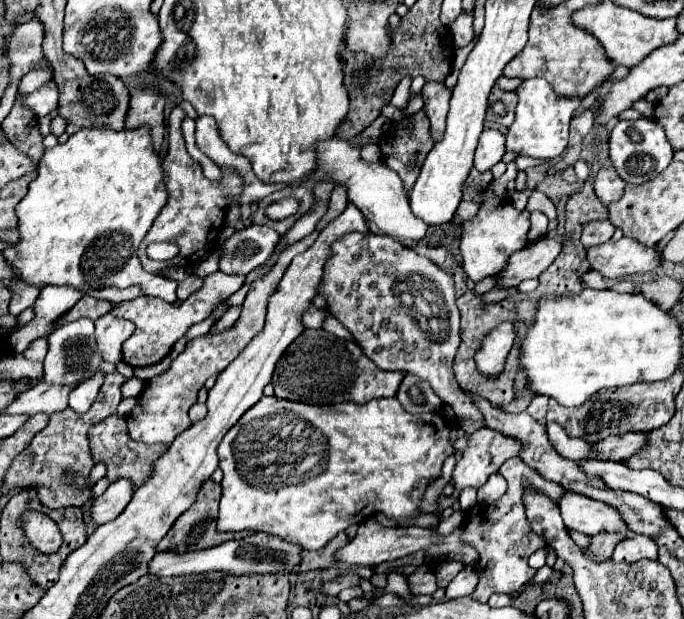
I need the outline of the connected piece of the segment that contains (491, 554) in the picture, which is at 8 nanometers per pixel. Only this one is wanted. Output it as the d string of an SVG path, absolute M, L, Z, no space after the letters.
M512 457L508 459L498 473L508 481L508 491L492 505L486 505L484 511L478 511L478 505L471 508L466 513L463 522L464 535L468 537L468 541L472 541L472 545L478 551L478 561L476 561L476 571L478 571L478 585L472 593L472 599L486 603L490 599L490 595L494 593L514 593L518 591L524 583L528 583L534 575L536 569L532 569L528 565L528 557L546 545L546 539L542 535L532 533L526 513L524 513L524 491L530 487L538 489L540 493L546 493L554 503L560 501L560 497L566 493L564 487L556 485L554 481L548 481L544 477L540 477L540 473L534 473L532 467L528 467L520 457Z

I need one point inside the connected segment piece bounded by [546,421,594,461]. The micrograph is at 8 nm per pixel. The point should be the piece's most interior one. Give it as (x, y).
(567, 446)

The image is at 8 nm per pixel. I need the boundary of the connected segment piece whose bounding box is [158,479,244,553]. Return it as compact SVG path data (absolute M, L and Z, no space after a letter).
M208 479L200 493L198 499L192 503L192 507L188 511L184 511L176 523L172 525L172 529L166 533L166 537L160 541L158 551L176 551L176 553L184 553L184 551L194 551L194 549L208 549L212 545L220 545L228 539L242 539L244 533L218 533L216 531L216 517L218 517L218 501L220 501L220 485L214 483L212 479Z

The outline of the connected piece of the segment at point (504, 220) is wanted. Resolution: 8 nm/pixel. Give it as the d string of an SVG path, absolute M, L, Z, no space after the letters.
M494 197L482 203L478 215L462 225L460 237L460 253L462 253L462 267L472 281L480 281L488 275L498 275L512 253L522 249L528 243L530 231L530 211L516 211L508 197Z

